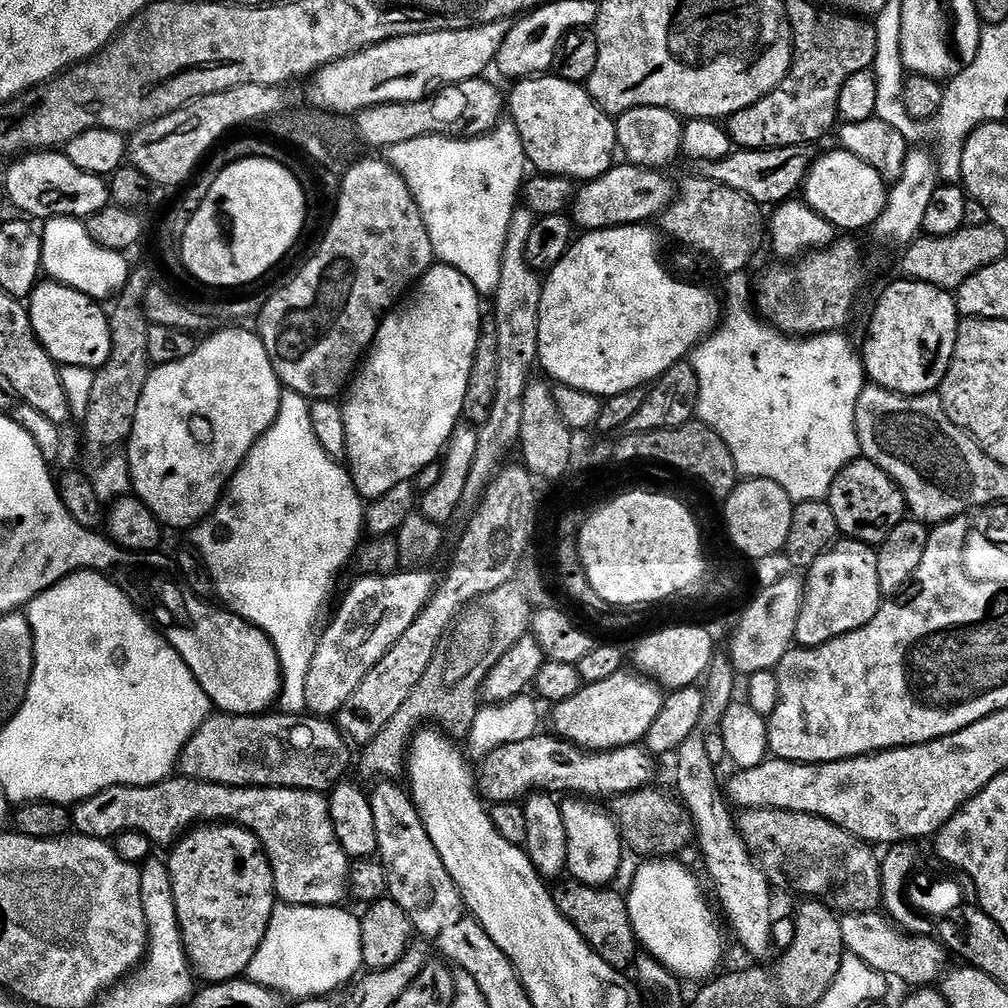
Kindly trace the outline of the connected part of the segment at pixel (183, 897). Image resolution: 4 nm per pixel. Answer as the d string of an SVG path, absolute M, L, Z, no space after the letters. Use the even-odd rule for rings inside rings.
M208 822L185 831L171 845L170 851L172 853L166 856L166 884L172 890L180 939L184 941L184 953L188 955L193 973L208 984L221 984L243 977L278 903L272 867L259 838L249 828L241 828L239 824Z

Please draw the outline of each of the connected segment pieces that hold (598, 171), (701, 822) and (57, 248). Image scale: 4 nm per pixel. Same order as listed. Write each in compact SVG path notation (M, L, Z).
M560 74L534 76L527 80L517 80L511 85L512 96L507 97L506 104L512 108L511 123L524 143L524 154L528 163L537 173L545 176L564 176L567 180L587 182L605 176L614 167L612 155L617 155L616 121L604 112L593 100L583 83L566 81Z
M697 734L686 738L682 746L674 753L676 759L676 788L679 799L685 809L690 813L690 819L694 825L694 836L700 839L700 852L704 855L704 868L716 887L716 896L720 899L719 911L728 915L732 923L732 932L740 939L740 944L752 956L764 956L772 948L772 891L773 885L768 875L756 863L755 858L748 853L746 842L740 836L740 830L734 816L728 813L729 805L722 797L722 788L716 785L717 765L710 758L708 753L708 740L703 735Z
M58 216L43 223L41 229L43 248L41 269L49 279L86 294L97 302L119 295L128 285L132 273L123 253L98 246L88 232L87 225L76 219Z

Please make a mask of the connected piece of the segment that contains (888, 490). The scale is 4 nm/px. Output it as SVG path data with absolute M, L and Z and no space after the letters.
M863 458L847 464L832 483L826 497L830 510L834 510L834 522L838 522L840 536L871 546L879 546L909 515L904 492L877 464Z

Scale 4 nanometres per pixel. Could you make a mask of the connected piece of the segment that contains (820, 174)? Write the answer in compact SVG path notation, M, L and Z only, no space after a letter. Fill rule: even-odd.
M843 150L835 151L826 153L820 161L817 159L811 165L803 182L802 200L841 233L856 234L852 232L860 232L863 228L871 229L888 204L890 188L886 183L886 178L881 172L874 170L874 166L866 166L862 158Z

